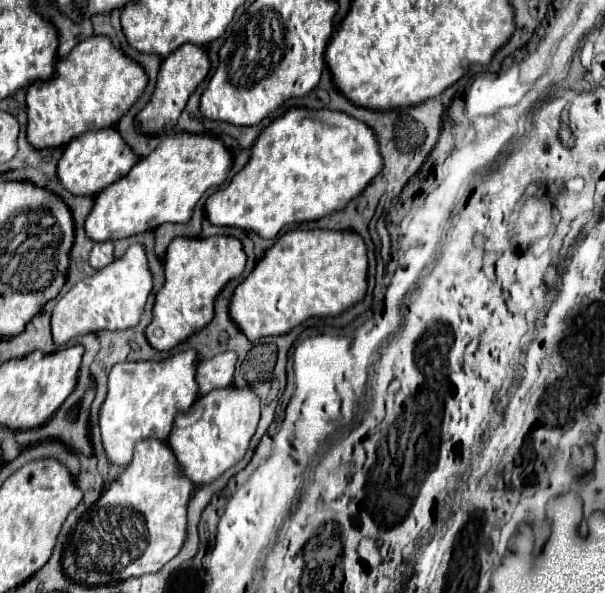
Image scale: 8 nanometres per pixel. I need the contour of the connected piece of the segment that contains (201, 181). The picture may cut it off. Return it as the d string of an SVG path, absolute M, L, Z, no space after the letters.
M178 134L166 138L152 154L140 158L126 178L96 194L94 208L84 224L86 236L94 242L122 240L166 222L186 222L202 194L212 186L220 186L228 178L230 168L230 154L222 140L214 136Z

